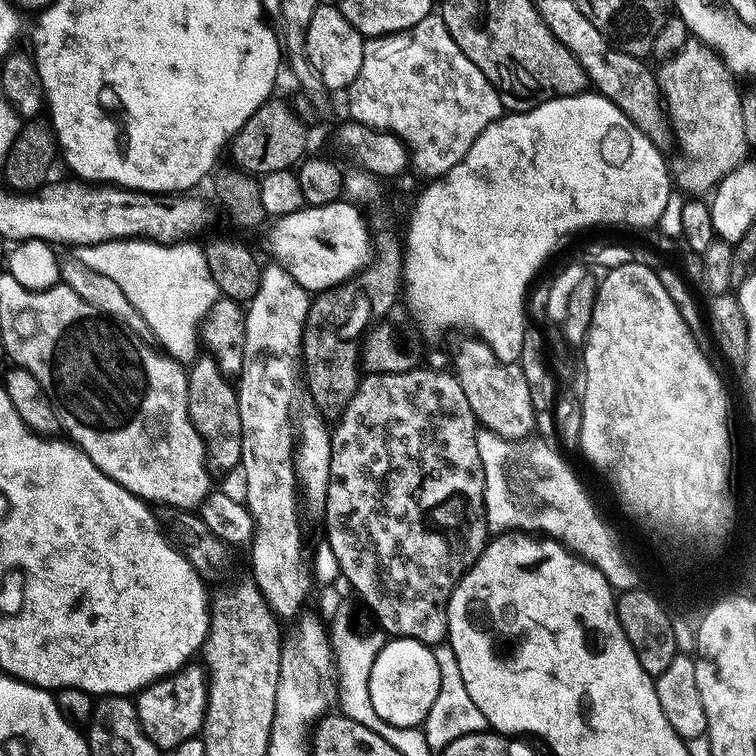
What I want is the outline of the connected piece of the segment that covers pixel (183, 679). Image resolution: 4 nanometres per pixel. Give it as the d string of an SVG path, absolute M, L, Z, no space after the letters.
M189 662L179 671L169 676L163 676L153 684L148 684L145 688L140 689L135 693L134 701L141 729L148 736L150 742L156 744L161 750L177 748L182 742L201 735L204 715L208 709L208 678L205 669L199 663Z

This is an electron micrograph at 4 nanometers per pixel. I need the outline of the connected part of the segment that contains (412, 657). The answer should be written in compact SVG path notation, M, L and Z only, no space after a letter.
M402 638L389 639L374 658L370 671L370 702L374 711L390 726L419 728L424 723L434 698L438 698L442 674L438 674L438 658L429 645Z

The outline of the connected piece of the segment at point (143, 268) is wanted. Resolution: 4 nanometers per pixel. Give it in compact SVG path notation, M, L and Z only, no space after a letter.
M137 238L85 244L74 252L81 264L106 274L106 278L114 278L122 286L122 294L142 314L151 335L160 339L163 351L185 366L198 355L200 321L222 295L211 276L205 249L192 243L196 242L157 244Z

